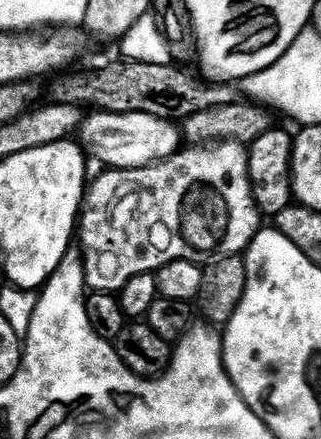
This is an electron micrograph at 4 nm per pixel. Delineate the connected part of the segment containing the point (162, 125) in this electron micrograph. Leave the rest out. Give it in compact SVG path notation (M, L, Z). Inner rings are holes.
M92 112L83 119L82 146L89 155L96 154L105 167L113 170L137 170L171 158L182 146L182 130L175 121L145 114L106 114Z

